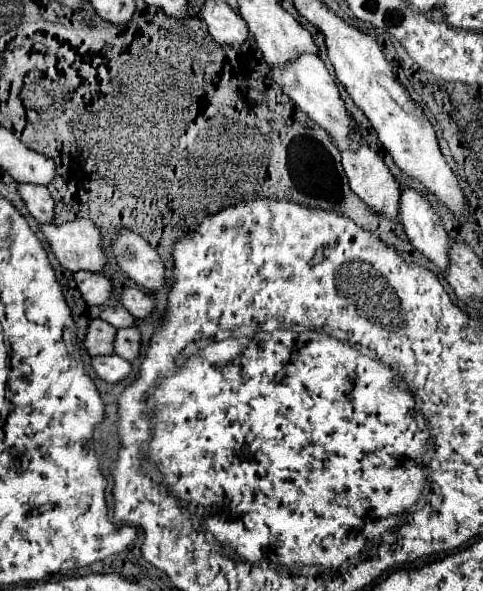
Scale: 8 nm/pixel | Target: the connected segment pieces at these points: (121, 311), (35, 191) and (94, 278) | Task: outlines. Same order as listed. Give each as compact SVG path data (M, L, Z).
M116 305L116 307L108 307L100 313L100 317L104 321L108 321L110 325L114 325L116 329L120 327L134 327L136 325L136 319L122 307L122 305Z
M22 183L22 185L18 185L18 193L26 201L26 207L28 207L30 215L36 221L40 221L40 223L52 223L56 201L52 199L52 195L50 195L50 191L46 187Z
M78 271L78 273L74 273L74 279L88 305L104 305L114 293L112 279L102 273Z

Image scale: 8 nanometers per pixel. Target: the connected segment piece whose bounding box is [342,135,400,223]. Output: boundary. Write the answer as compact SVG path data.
M356 135L356 139L360 139L360 147L358 151L354 153L346 153L342 151L342 167L346 171L346 177L348 177L348 183L350 183L350 189L354 191L354 195L358 195L372 211L392 219L392 221L400 221L398 217L398 207L400 207L400 185L398 181L392 177L392 173L388 171L388 167L384 165L382 157L372 151L368 147L368 143Z

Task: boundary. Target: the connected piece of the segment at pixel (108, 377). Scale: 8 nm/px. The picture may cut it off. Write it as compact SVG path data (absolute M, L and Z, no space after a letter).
M104 355L104 357L94 357L92 367L98 373L100 379L108 383L120 383L130 377L132 373L132 363L118 357L118 355Z

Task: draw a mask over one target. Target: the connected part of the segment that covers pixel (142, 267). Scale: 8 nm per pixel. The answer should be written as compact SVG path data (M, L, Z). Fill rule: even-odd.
M120 229L116 241L112 243L112 253L118 265L128 273L136 285L158 293L166 285L164 261L154 247L150 247L140 235Z

